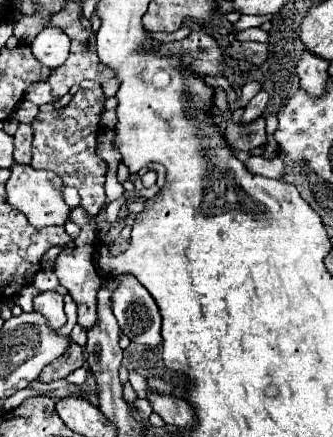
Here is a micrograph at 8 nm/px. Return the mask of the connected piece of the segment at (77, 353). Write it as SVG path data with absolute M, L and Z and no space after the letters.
M71 343L69 351L65 351L59 359L51 361L43 371L41 371L41 377L39 381L41 383L51 383L55 379L65 379L69 377L77 367L81 367L85 363L83 359L83 349L77 345L77 343Z

